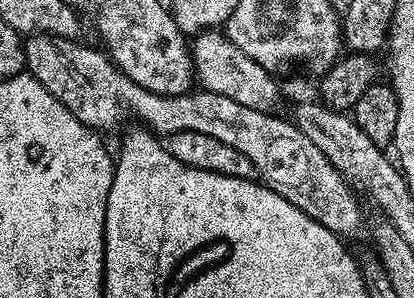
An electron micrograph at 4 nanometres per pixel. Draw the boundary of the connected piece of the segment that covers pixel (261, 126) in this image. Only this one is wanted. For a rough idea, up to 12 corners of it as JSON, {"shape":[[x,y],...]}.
{"shape":[[35,33],[25,72],[80,123],[200,131],[337,237],[346,178],[293,120],[205,91],[161,97],[101,48]]}

